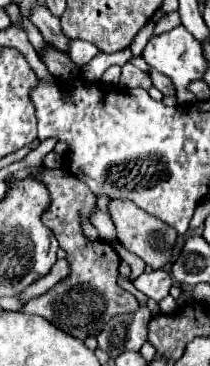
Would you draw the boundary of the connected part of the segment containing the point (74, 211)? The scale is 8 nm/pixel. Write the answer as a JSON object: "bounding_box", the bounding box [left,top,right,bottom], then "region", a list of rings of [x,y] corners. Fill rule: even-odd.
{"bounding_box":[22,166,140,340],"region":[[[40,166],[34,178],[42,182],[50,192],[50,206],[42,214],[42,222],[56,234],[60,248],[66,250],[66,262],[70,262],[70,274],[62,282],[58,282],[58,286],[50,288],[46,294],[30,300],[22,308],[22,312],[38,314],[78,340],[86,340],[88,336],[96,338],[102,332],[106,320],[118,314],[128,314],[132,310],[138,310],[140,304],[134,298],[134,294],[130,294],[118,284],[118,274],[120,274],[118,252],[100,238],[90,240],[84,236],[82,220],[90,220],[90,216],[96,212],[96,196],[90,192],[90,188],[72,174],[68,174],[68,170],[64,168],[50,170]]]}

